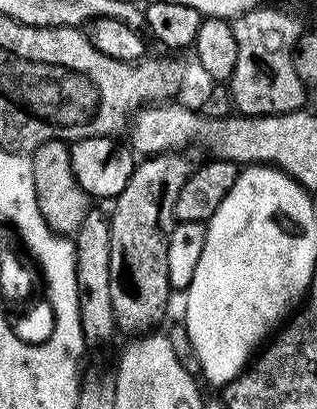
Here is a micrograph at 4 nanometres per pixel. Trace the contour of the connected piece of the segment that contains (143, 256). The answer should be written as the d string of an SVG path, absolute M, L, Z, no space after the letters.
M166 153L142 158L127 181L127 189L112 200L107 218L111 229L111 305L123 332L145 333L165 315L171 288L167 277L167 245L175 226L173 206L179 189L189 180L195 163L185 153Z

